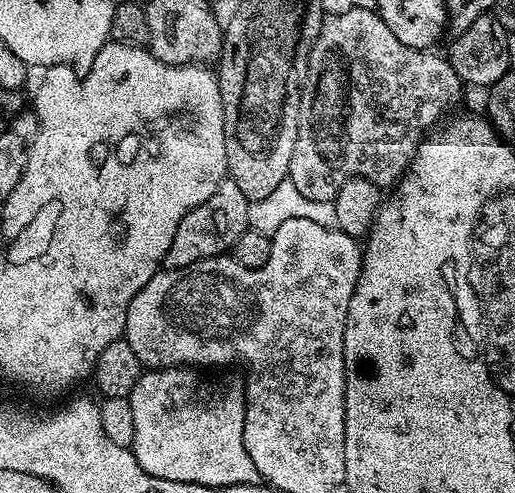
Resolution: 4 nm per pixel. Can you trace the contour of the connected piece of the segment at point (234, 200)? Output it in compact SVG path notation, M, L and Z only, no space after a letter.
M222 181L211 199L199 203L199 207L192 209L181 220L179 231L175 231L175 239L171 239L171 247L167 251L164 264L170 269L182 269L196 261L228 254L235 239L239 239L239 235L243 235L243 231L249 228L250 204L234 181Z

